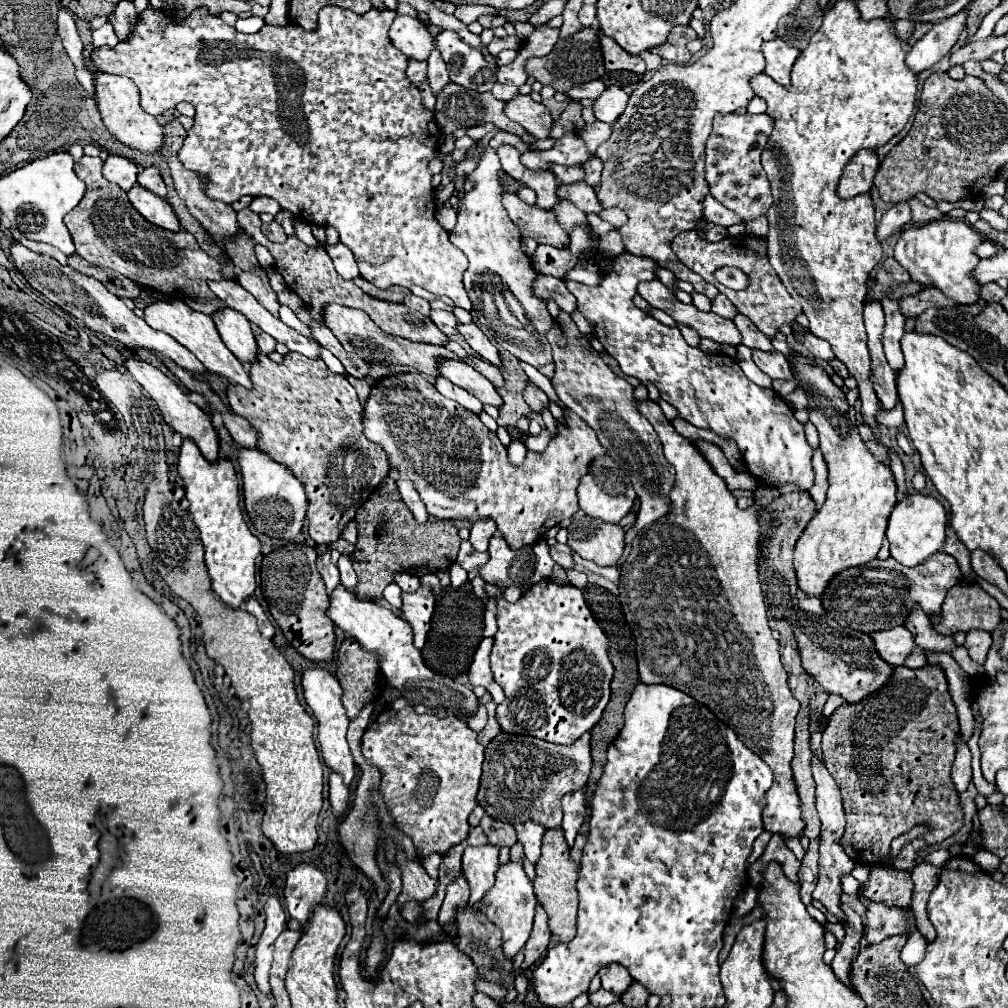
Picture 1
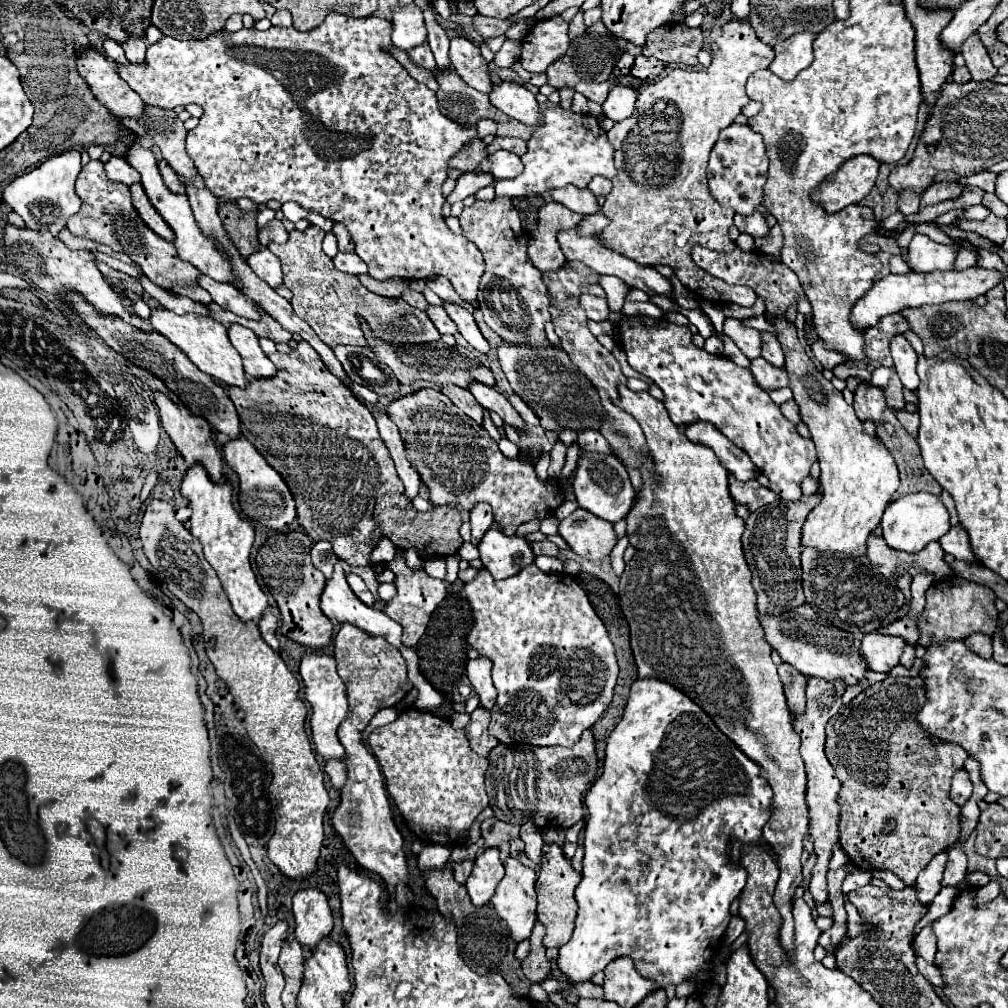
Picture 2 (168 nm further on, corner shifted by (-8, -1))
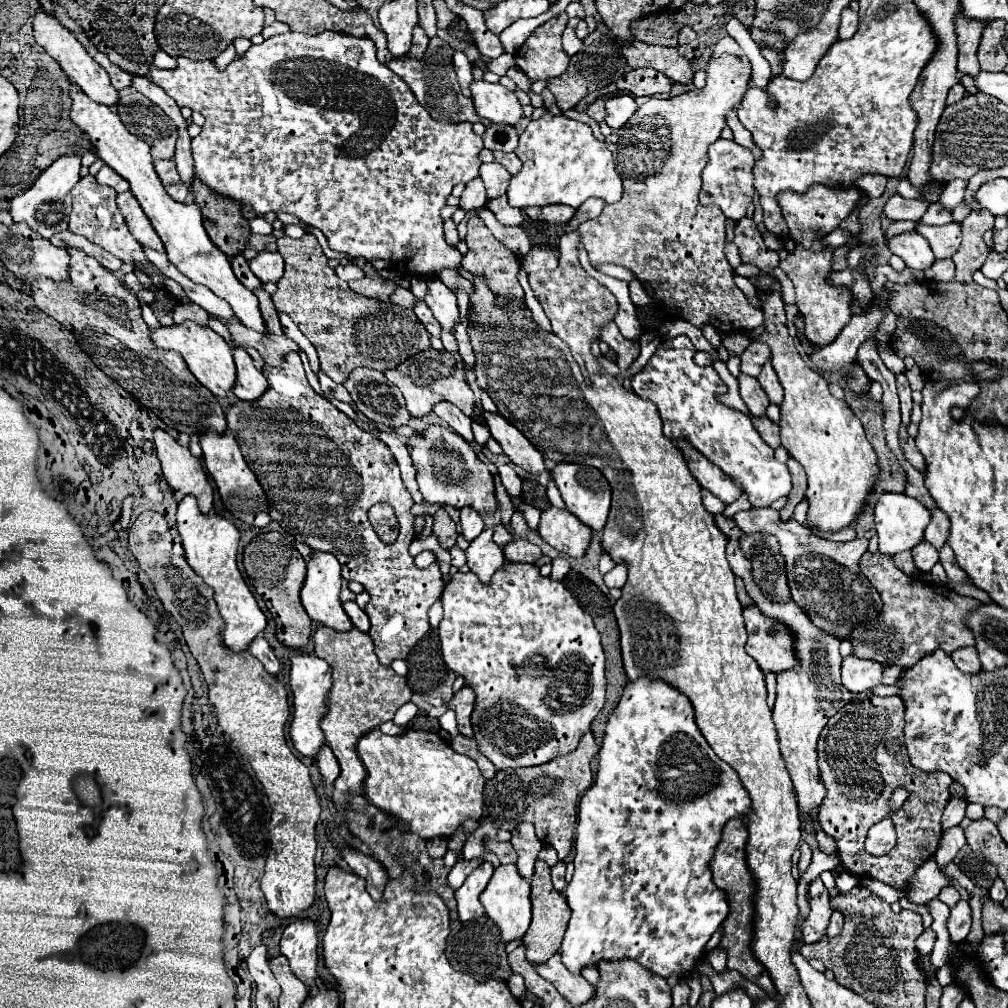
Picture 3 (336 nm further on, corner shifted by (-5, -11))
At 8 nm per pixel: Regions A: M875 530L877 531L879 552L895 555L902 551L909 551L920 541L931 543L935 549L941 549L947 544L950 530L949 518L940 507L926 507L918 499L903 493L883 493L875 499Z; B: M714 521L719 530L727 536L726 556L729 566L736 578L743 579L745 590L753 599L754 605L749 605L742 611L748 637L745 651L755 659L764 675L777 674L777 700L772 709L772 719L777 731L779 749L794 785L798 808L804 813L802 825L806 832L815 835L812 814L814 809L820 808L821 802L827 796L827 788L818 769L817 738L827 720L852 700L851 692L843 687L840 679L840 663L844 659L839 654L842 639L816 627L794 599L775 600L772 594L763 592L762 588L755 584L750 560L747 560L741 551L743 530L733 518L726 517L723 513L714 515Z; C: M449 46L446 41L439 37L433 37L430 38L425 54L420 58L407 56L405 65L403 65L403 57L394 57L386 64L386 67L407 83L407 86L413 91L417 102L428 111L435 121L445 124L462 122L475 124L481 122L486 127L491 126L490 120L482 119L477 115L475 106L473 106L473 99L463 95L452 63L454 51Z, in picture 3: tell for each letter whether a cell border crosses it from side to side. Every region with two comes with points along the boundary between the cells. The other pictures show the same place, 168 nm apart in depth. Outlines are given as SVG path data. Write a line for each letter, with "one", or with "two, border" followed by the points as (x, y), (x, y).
A: two, border (928, 507), (927, 513), (929, 518), (923, 528), (924, 538)
B: two, border (754, 603), (765, 616), (779, 622), (791, 636), (791, 650), (796, 665), (776, 673)
C: one

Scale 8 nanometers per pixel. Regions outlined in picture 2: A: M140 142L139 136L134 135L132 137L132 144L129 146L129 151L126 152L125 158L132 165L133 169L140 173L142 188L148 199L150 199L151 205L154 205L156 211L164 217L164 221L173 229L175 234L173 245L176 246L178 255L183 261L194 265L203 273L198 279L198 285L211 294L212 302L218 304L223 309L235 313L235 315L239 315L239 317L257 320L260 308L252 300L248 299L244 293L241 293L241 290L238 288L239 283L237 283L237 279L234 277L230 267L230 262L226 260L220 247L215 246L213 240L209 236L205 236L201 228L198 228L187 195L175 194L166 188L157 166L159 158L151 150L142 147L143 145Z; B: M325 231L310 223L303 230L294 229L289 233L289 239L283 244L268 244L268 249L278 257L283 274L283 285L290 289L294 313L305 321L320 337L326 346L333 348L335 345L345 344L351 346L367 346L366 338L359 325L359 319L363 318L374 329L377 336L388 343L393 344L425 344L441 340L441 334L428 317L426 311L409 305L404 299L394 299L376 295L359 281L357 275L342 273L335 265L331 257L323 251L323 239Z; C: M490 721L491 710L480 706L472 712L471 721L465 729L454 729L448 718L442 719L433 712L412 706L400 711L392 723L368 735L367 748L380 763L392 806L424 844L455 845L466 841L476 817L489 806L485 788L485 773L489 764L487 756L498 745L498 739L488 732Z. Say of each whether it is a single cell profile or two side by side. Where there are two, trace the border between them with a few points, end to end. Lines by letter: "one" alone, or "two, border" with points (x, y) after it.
A: two, border (203, 274), (216, 280), (230, 282), (237, 287)
B: one
C: two, border (465, 729), (471, 748), (486, 757)

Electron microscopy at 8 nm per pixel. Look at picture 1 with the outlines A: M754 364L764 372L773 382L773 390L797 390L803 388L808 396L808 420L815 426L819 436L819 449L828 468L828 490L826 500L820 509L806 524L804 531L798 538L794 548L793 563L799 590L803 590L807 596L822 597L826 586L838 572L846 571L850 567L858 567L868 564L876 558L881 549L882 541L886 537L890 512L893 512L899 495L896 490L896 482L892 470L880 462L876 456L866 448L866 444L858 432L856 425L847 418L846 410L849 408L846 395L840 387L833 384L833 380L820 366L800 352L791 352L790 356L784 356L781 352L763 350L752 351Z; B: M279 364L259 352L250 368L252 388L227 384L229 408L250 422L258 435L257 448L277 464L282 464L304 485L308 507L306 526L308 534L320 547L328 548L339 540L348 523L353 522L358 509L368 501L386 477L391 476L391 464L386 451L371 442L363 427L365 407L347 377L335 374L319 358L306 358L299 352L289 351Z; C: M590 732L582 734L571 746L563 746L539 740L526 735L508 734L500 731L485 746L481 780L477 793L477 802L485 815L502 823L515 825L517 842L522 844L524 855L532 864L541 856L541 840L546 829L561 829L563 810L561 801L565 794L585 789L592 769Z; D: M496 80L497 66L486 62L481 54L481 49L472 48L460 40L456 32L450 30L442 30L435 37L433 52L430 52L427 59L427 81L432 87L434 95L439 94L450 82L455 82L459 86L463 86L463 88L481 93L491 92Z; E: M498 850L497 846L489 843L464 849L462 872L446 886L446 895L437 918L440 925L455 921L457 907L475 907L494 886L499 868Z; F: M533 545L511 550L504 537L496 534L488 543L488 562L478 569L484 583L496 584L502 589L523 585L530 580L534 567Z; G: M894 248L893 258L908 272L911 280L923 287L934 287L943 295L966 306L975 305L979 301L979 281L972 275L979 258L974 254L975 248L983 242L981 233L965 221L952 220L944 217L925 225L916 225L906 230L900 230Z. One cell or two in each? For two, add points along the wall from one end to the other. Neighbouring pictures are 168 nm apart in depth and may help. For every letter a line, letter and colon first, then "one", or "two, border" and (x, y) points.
A: two, border (787, 357), (791, 375), (786, 379), (777, 378), (774, 381)
B: one
C: two, border (515, 825), (518, 822), (531, 819), (547, 828)
D: two, border (435, 42), (443, 62), (451, 81)
E: two, border (460, 873), (465, 877), (469, 888), (468, 904)
F: one
G: one

